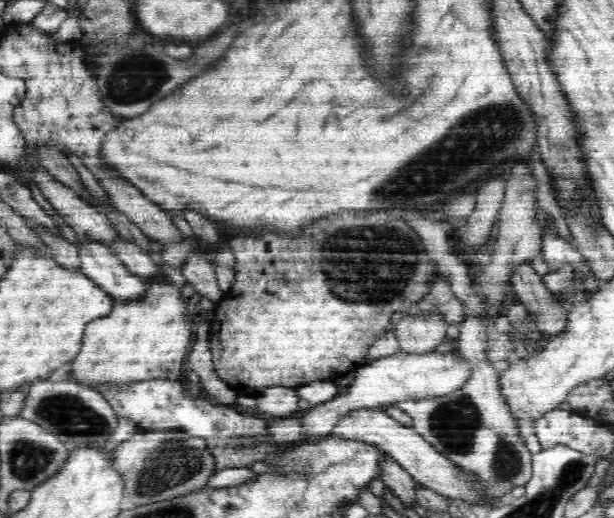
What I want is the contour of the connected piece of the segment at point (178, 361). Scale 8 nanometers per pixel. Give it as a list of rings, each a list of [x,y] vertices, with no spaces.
[[[167,277],[147,281],[145,297],[113,303],[105,317],[89,322],[81,349],[70,361],[69,379],[87,388],[131,385],[140,381],[177,380],[191,347],[191,320],[187,319],[187,299],[183,299]]]

